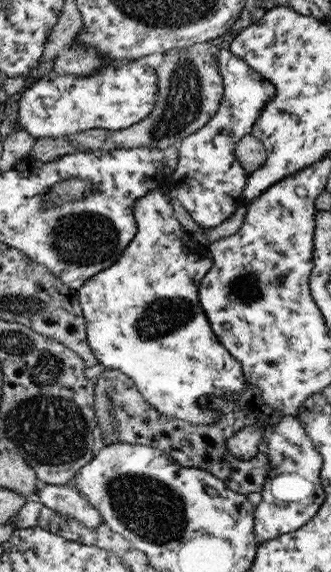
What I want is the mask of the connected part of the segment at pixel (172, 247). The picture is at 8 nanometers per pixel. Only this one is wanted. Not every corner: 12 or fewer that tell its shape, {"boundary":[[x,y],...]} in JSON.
{"boundary":[[166,185],[77,290],[88,343],[154,409],[248,387],[199,303],[210,248]]}

